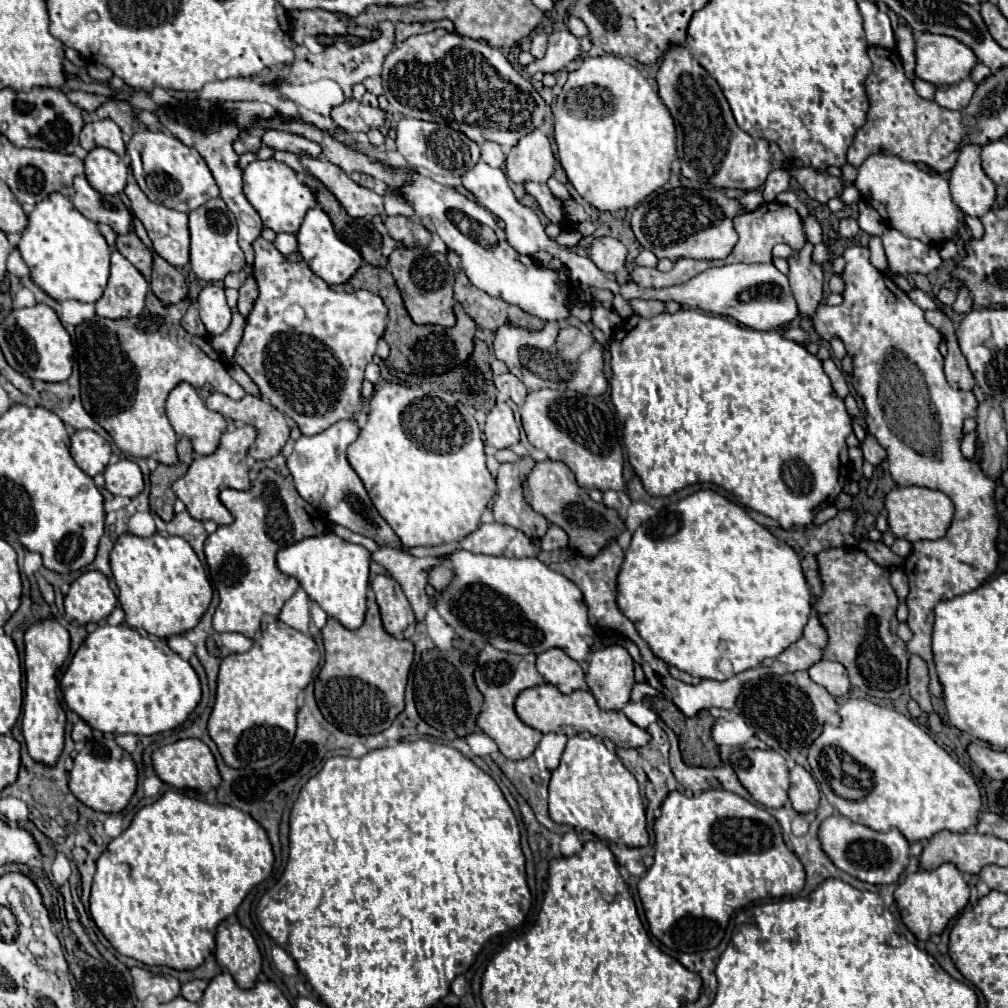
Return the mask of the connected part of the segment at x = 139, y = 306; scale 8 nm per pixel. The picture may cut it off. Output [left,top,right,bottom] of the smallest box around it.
[97,252,149,318]

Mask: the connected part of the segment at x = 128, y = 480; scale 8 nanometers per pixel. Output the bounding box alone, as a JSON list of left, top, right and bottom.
[103,458,145,498]

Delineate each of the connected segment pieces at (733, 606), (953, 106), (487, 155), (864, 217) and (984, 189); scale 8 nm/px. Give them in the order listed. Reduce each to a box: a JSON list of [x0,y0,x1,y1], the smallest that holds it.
[[619,490,811,680],[935,78,975,110],[481,142,505,168],[859,202,885,234],[951,144,995,216]]

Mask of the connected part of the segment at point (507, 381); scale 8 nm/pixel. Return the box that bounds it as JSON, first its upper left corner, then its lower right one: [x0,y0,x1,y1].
[495,372,527,406]

